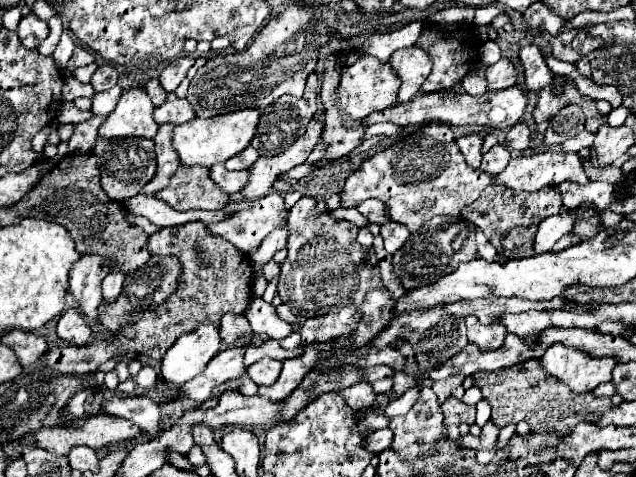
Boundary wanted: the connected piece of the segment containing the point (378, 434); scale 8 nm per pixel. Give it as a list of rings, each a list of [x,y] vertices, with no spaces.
[[[383,428],[383,430],[375,430],[373,434],[369,434],[365,446],[371,450],[371,452],[381,452],[385,448],[389,448],[393,442],[393,432],[389,428]]]

